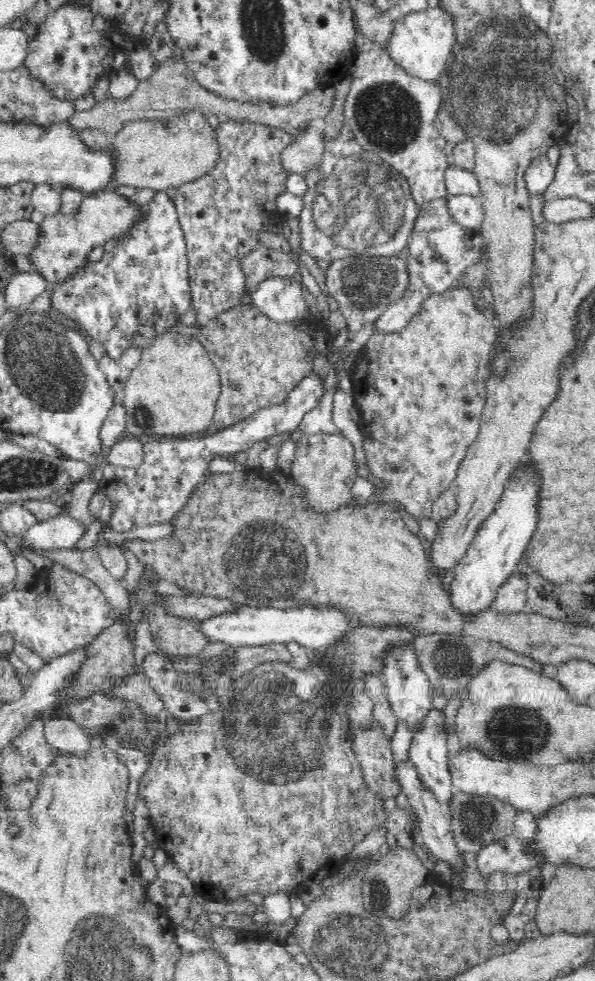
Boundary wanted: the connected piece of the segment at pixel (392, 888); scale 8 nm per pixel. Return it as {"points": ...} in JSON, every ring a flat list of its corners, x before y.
{"points":[[394,846,394,848,385,849,379,854,374,862,366,864,363,868,363,878,366,878,368,882,372,880,378,880,384,884,384,888,388,890,386,898,388,902,384,904,384,908,381,910,383,916,398,918,407,913,410,906,411,892,413,888,418,885,423,885,424,881,430,872,428,868,424,866,422,861,417,857,414,851,410,849,402,848,402,846]]}

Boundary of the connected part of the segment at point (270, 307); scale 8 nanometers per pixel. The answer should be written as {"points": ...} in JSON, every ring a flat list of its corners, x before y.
{"points":[[272,278,264,280,256,292,252,292,252,302,270,320,278,323,299,323,307,311,306,300,300,289,301,284,293,278]]}

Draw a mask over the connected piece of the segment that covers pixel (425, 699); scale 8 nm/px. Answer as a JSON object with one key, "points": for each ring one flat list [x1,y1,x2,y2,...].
{"points":[[390,645,381,653,383,658,382,668,380,668,381,678,386,682,386,696,388,697,394,715,398,720,402,720,407,724,409,730,414,732,417,724,426,714,428,710,433,708,432,699,430,698,430,688,434,688,428,680,424,669,420,667,418,658,414,654,413,648,405,648,403,645]]}

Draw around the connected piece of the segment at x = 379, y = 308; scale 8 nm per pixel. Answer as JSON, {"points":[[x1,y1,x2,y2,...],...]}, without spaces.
{"points":[[365,252,363,256,336,260,325,272,325,282,331,298,338,302,339,310,345,320,354,328,354,332,365,322,374,322,397,300,404,296,404,290,410,286,410,272,407,260,395,254,391,257,374,256]]}

